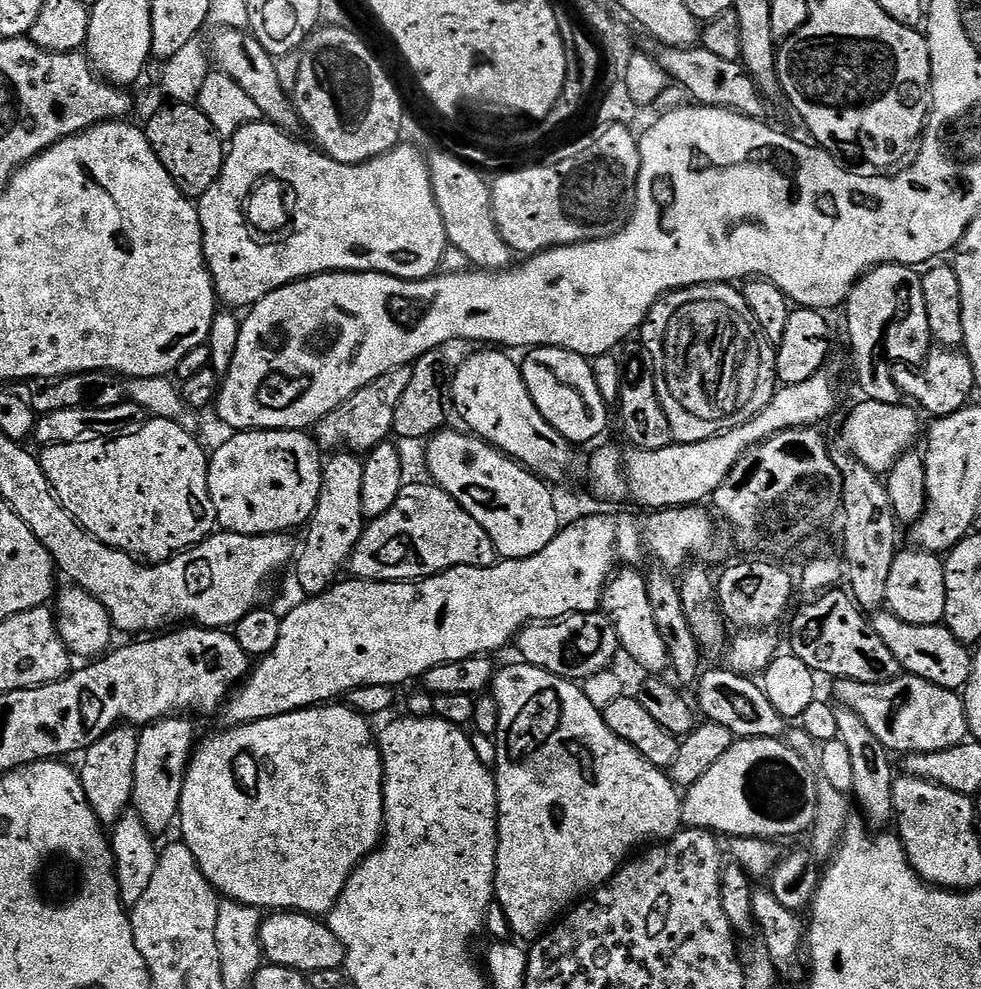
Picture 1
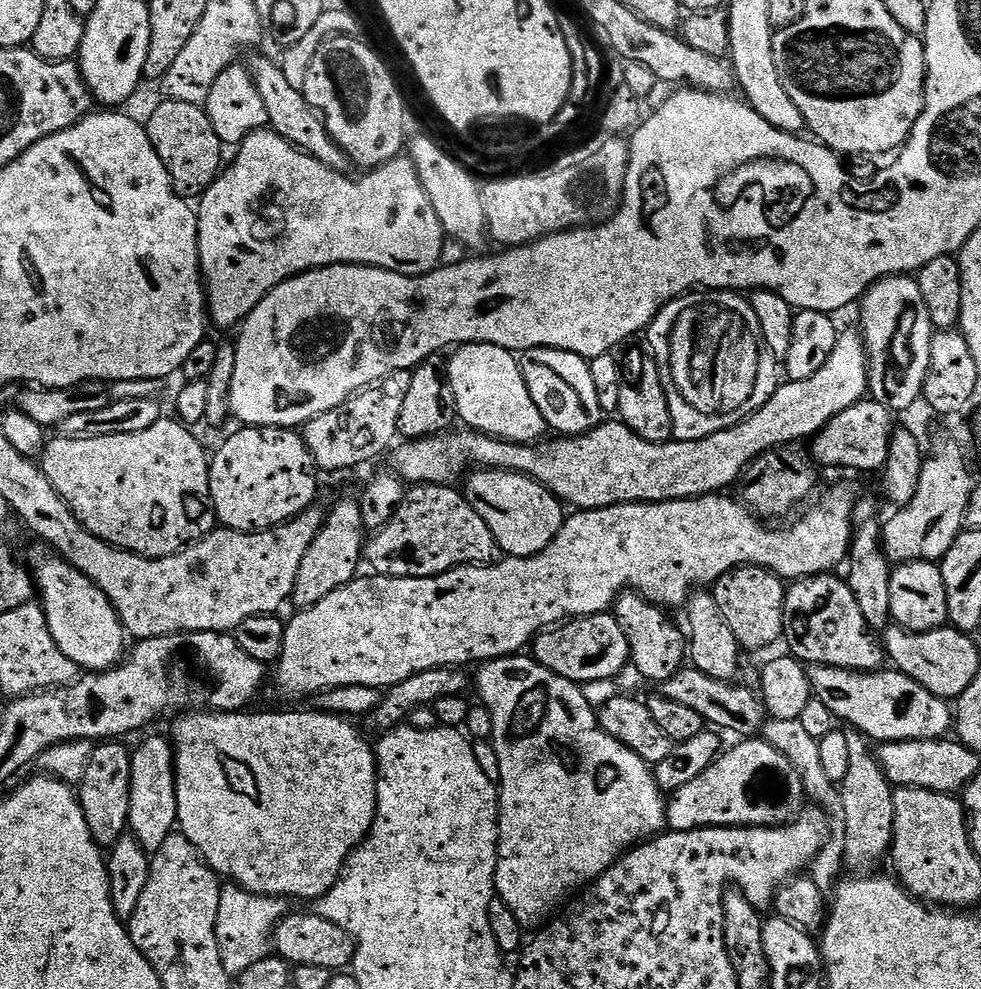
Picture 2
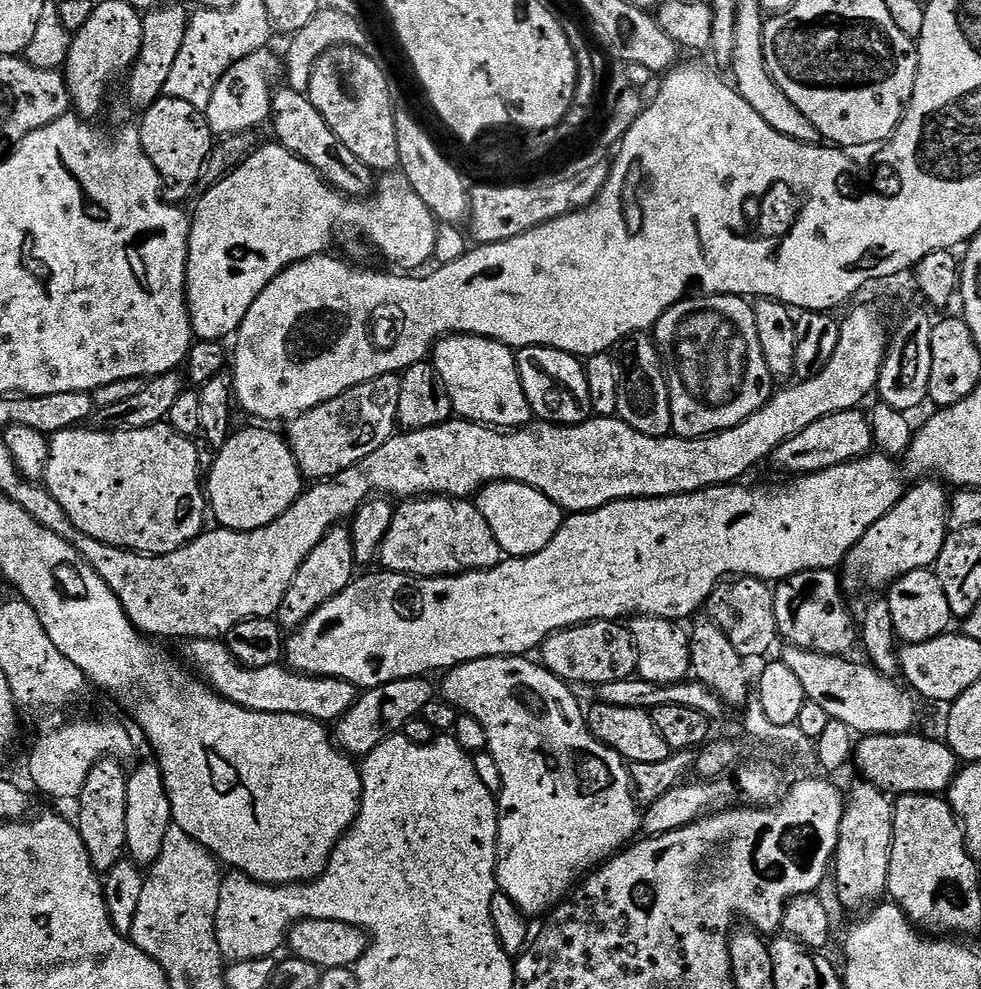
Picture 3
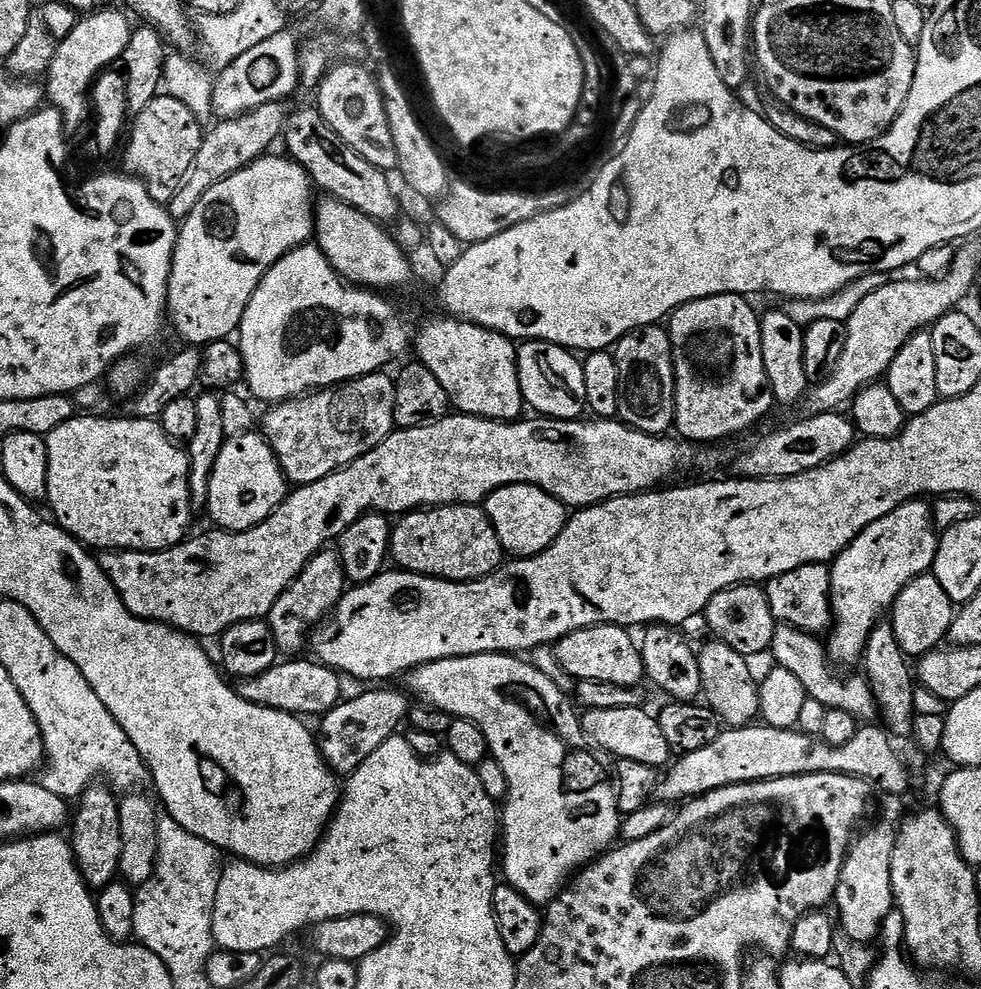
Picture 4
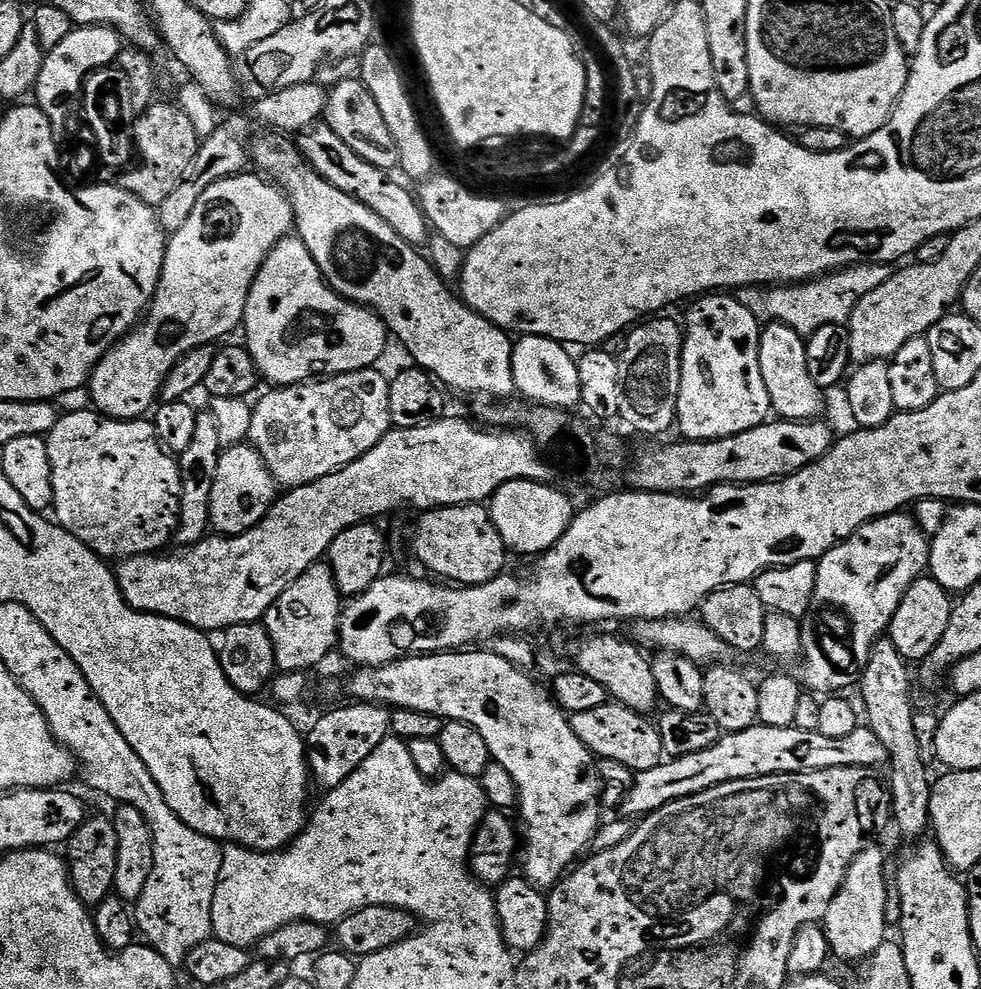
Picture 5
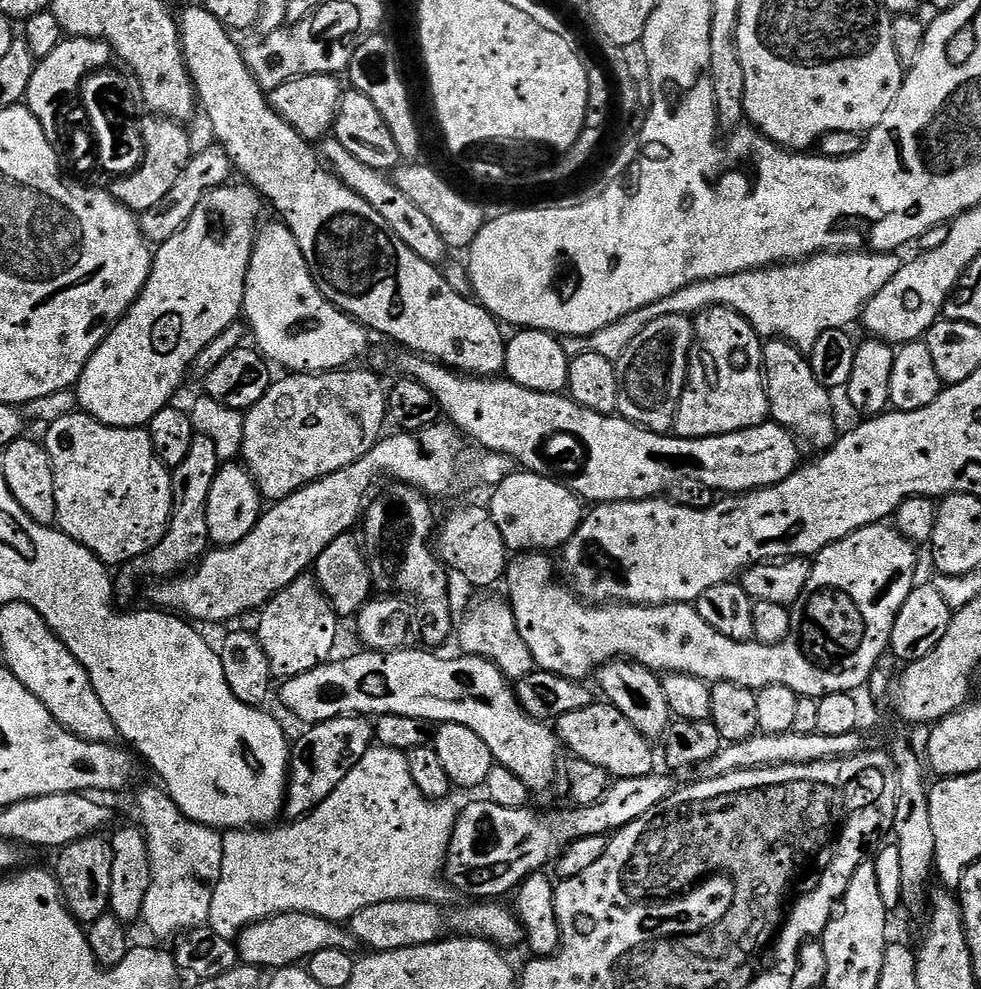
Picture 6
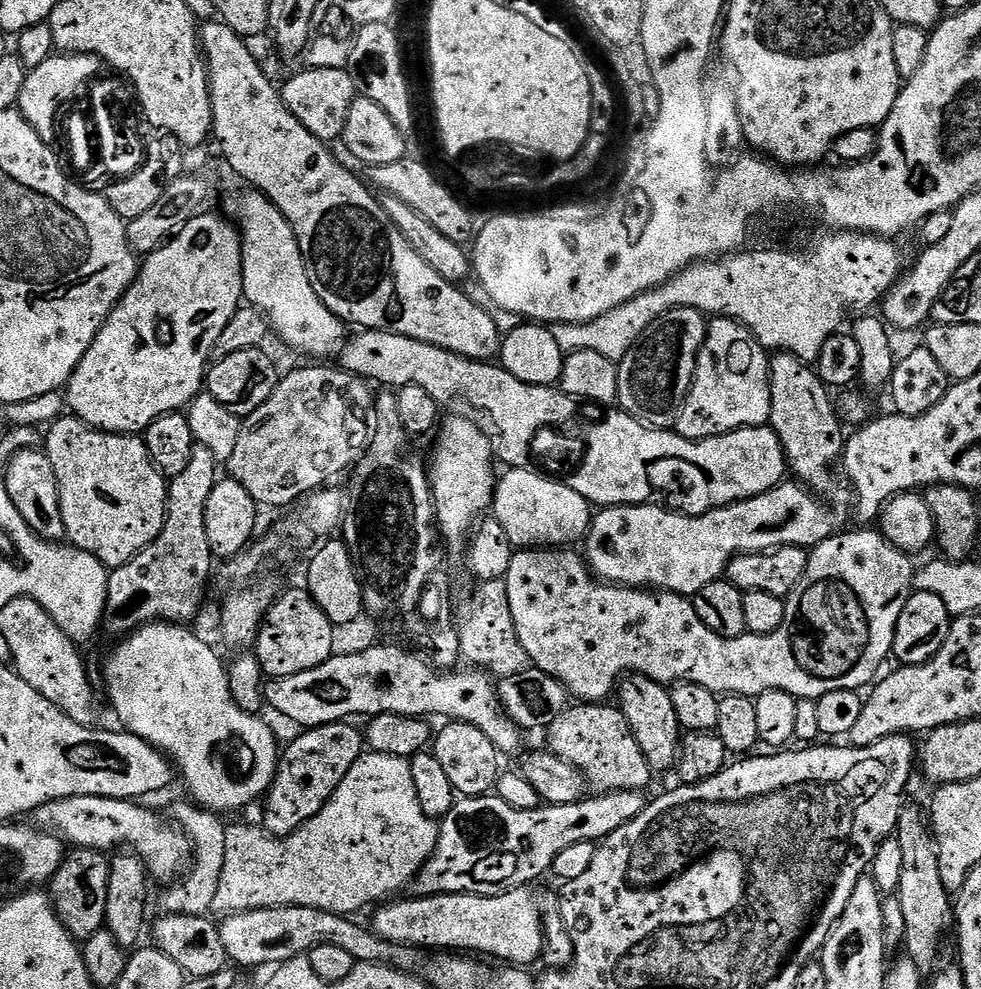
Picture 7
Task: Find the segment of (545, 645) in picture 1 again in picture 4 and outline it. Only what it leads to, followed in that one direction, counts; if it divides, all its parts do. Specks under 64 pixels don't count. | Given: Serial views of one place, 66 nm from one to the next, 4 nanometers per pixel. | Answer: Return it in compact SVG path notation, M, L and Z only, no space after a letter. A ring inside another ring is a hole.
M595 624L574 630L556 641L556 660L566 675L573 676L573 681L610 682L614 686L634 688L645 679L645 675L640 650L637 641L632 641L632 635L629 629L618 624Z

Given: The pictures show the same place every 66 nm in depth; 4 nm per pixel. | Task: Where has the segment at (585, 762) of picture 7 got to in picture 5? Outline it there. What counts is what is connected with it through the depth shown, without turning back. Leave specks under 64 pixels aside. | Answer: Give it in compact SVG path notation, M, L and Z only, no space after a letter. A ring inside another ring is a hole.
M609 702L594 706L594 710L582 710L571 717L574 734L591 750L593 757L618 762L633 774L654 770L665 759L660 729L647 715L630 710L624 704Z

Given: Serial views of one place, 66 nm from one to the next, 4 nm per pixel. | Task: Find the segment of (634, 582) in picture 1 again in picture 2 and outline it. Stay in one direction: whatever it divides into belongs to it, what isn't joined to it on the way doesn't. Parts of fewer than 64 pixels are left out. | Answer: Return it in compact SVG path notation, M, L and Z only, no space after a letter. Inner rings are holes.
M626 591L616 597L614 615L626 642L630 646L630 664L637 668L648 680L659 682L674 678L686 664L686 636L671 620L669 613L658 604L651 604L646 597L637 592Z

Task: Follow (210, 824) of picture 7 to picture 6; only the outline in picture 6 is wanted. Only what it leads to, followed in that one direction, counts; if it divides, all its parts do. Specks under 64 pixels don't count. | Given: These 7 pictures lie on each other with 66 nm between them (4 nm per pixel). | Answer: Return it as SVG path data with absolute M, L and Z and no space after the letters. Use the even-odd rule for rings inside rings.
M163 787L144 788L136 796L139 827L148 839L152 877L142 924L156 936L179 937L191 928L202 928L210 918L210 898L222 870L224 837L215 828L186 818Z

